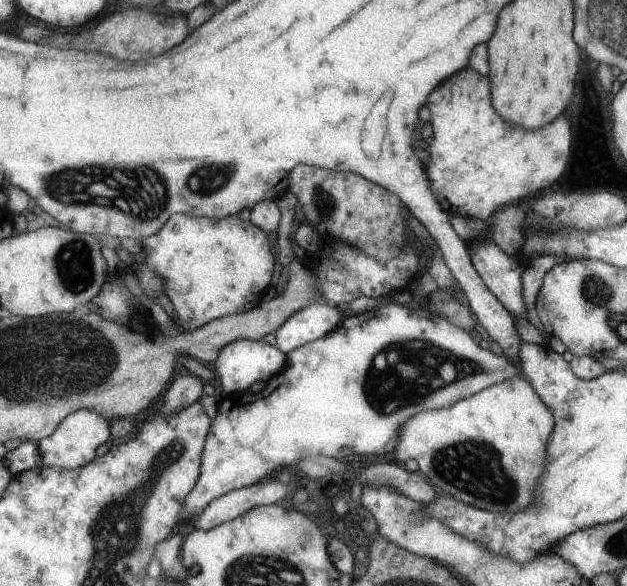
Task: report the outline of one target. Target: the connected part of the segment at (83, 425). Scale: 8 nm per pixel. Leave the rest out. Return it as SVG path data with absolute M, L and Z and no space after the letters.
M86 410L67 414L51 435L36 443L42 464L71 470L90 463L96 457L97 447L109 439L109 425L110 422Z

